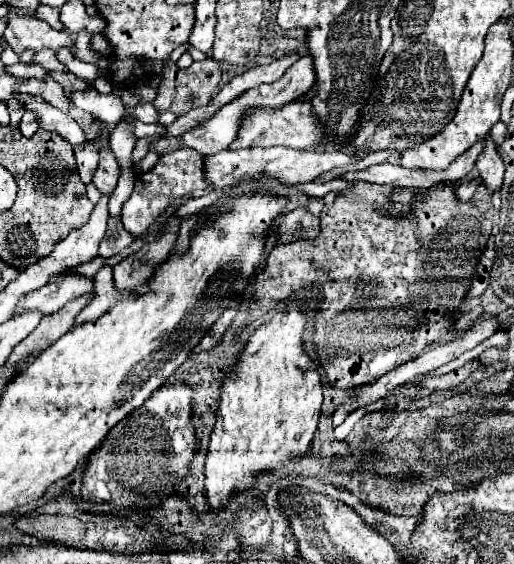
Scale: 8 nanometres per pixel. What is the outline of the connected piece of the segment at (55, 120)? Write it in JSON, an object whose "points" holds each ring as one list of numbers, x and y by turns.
{"points":[[24,98,24,102,26,102,26,108,38,116,40,128,60,134,72,146,84,144,86,136,82,132,82,128,78,126,78,122,70,114,64,114,64,112,48,106,46,102,40,102,40,98]]}

